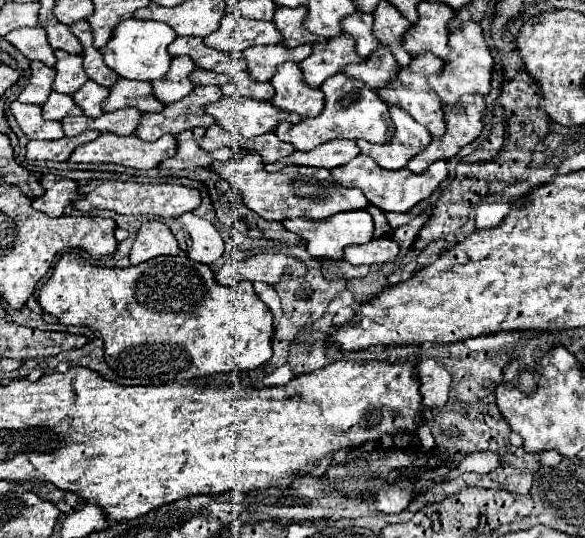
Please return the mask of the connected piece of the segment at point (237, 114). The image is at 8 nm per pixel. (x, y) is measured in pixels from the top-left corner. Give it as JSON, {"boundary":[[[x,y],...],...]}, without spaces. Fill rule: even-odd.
{"boundary":[[[222,97],[216,103],[206,105],[206,113],[216,119],[216,123],[230,133],[240,133],[244,137],[256,137],[276,129],[276,123],[288,121],[298,123],[300,115],[290,111],[280,111],[270,101],[256,101],[244,97]]]}

